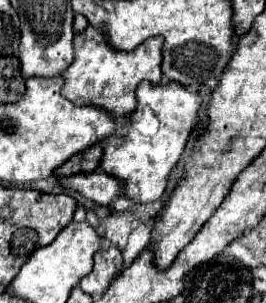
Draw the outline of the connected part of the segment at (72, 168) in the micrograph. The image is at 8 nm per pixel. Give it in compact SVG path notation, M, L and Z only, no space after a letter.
M98 144L90 146L82 152L74 154L74 160L68 162L68 164L62 164L54 174L56 176L70 176L70 174L78 174L80 170L82 172L92 172L92 170L96 170L100 158L102 158L102 148Z

